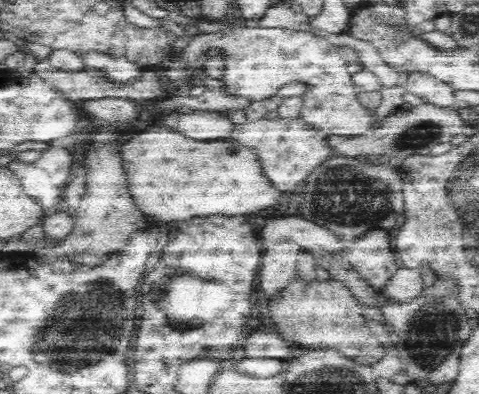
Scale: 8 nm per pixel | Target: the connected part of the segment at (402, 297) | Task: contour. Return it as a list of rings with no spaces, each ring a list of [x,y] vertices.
[[[400,266],[388,279],[386,286],[381,291],[381,295],[393,301],[404,303],[412,298],[416,298],[422,288],[424,281],[418,268],[404,268]]]

